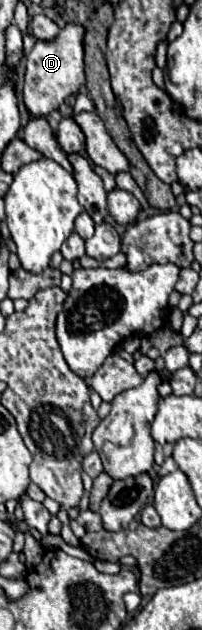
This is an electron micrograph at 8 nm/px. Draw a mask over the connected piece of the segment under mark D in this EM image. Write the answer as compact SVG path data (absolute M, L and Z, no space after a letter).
M67 23L51 41L37 41L27 55L27 73L23 101L33 117L45 117L55 111L69 95L77 93L85 83L83 73L83 35L85 29L77 23Z

